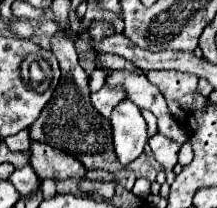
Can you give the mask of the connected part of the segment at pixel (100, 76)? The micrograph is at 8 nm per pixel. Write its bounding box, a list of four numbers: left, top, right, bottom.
[90,65,106,91]

